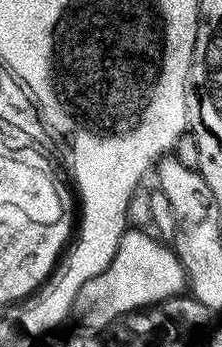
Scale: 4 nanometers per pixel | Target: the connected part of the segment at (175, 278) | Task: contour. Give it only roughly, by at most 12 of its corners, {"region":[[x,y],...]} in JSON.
{"region":[[128,231],[71,318],[111,328],[181,294],[184,266],[155,234]]}

